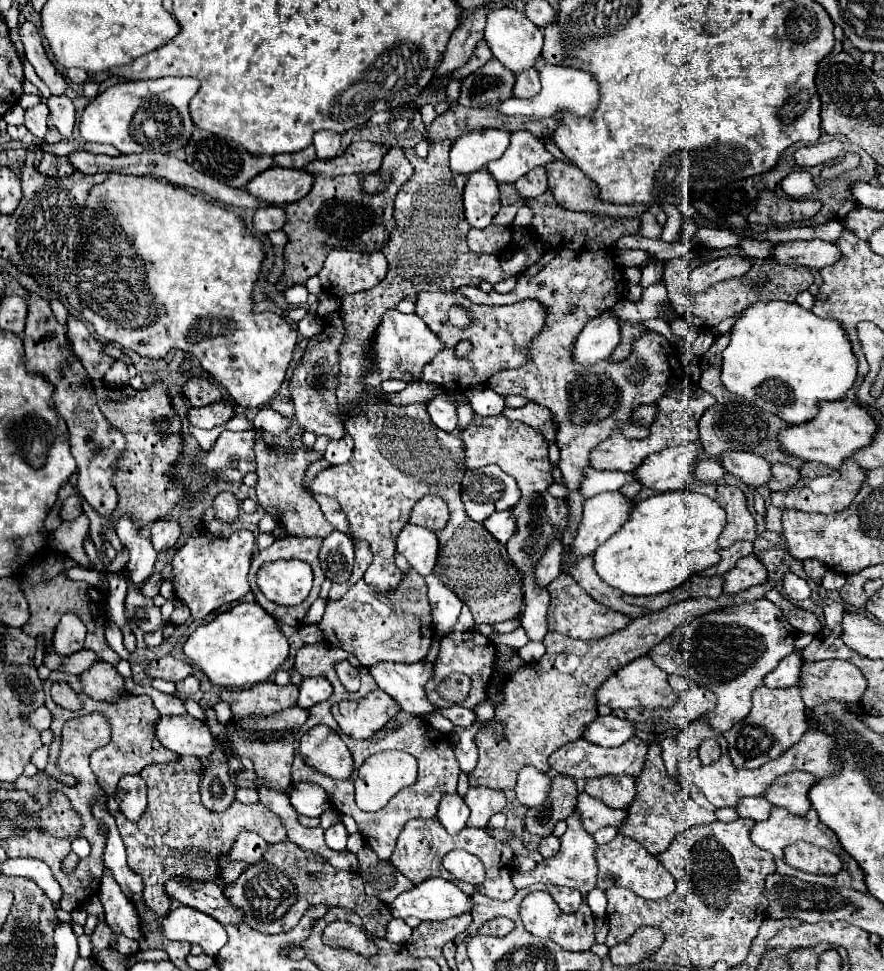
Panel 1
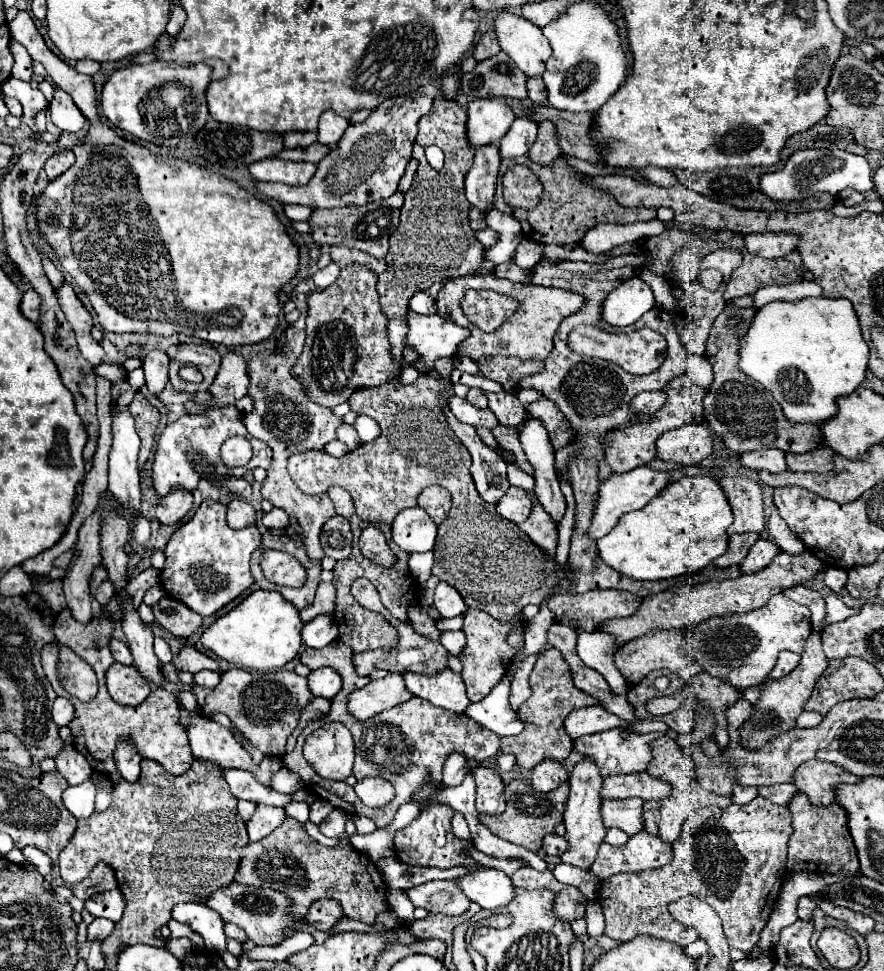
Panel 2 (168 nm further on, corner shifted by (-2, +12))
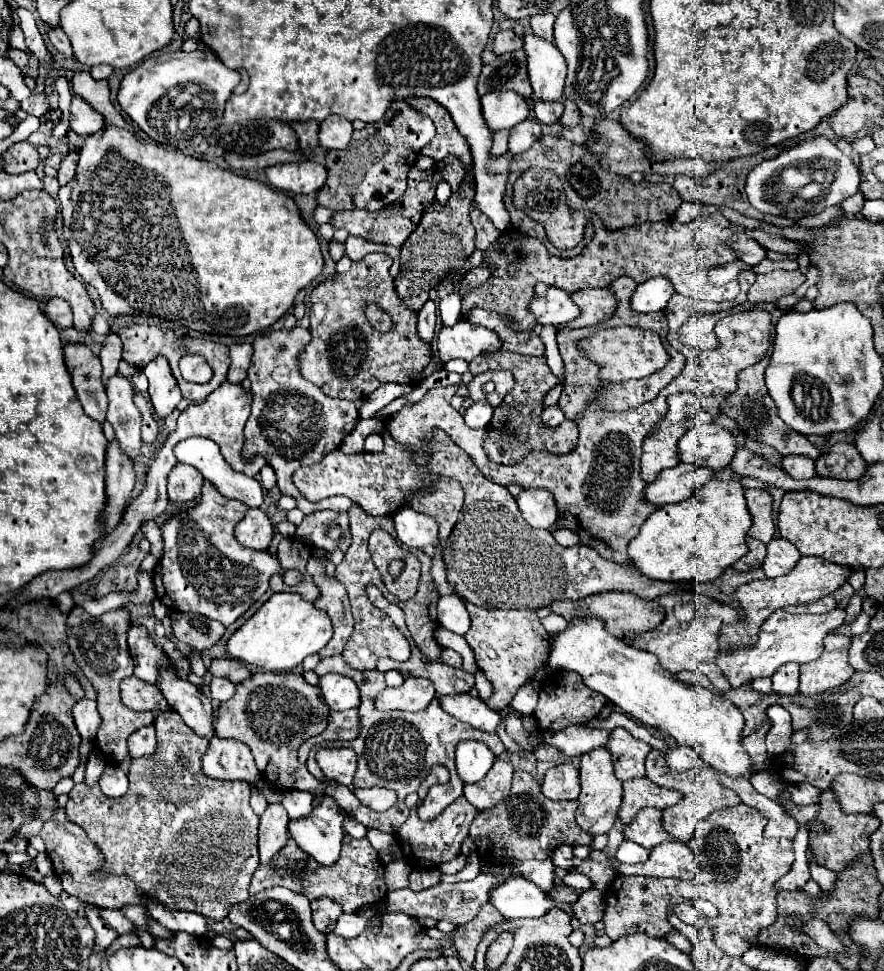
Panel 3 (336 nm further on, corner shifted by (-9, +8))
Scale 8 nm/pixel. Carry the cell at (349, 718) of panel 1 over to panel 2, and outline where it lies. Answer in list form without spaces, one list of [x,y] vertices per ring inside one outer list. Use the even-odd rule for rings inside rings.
[[[388,674],[382,680],[374,680],[368,686],[354,690],[352,696],[348,696],[348,712],[364,722],[372,716],[402,704],[404,700],[410,700],[412,694],[404,686],[404,680],[400,674]]]

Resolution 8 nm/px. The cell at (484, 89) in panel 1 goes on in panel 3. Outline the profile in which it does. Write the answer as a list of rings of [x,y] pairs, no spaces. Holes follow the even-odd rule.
[[[523,50],[501,54],[495,62],[483,66],[479,76],[479,96],[497,90],[515,90],[523,98],[531,98],[527,54]]]

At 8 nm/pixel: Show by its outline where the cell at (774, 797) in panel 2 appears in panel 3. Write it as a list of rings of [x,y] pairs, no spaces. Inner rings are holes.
[[[789,784],[789,794],[793,798],[793,802],[797,804],[817,804],[819,802],[819,796],[821,796],[821,790],[811,786],[811,784]]]

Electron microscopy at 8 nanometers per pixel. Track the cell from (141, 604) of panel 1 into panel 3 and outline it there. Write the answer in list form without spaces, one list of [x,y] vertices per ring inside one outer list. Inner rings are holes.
[[[173,612],[173,634],[177,640],[189,644],[197,652],[213,648],[225,634],[225,626],[217,620],[205,616],[191,616],[183,612]]]

